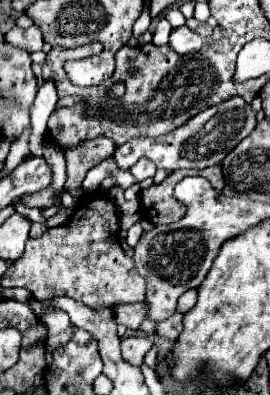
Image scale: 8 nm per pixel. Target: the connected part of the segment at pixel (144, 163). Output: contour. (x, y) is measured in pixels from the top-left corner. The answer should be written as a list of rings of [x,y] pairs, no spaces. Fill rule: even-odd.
[[[139,158],[139,162],[137,162],[137,166],[131,166],[131,174],[135,176],[135,180],[137,182],[141,182],[141,180],[145,180],[145,178],[151,178],[153,174],[155,174],[155,164],[149,160],[149,158]]]

